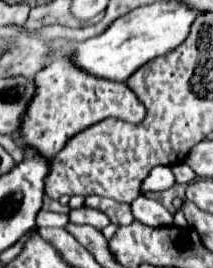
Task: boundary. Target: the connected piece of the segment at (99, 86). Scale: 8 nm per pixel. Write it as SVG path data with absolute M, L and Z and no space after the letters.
M65 55L57 57L45 69L41 69L35 75L35 85L35 97L21 125L21 141L35 145L35 149L43 149L47 157L55 157L71 137L107 117L123 119L129 123L141 123L145 117L143 103L127 87L127 83L115 83L109 79L95 77L79 69L71 61L71 57Z

